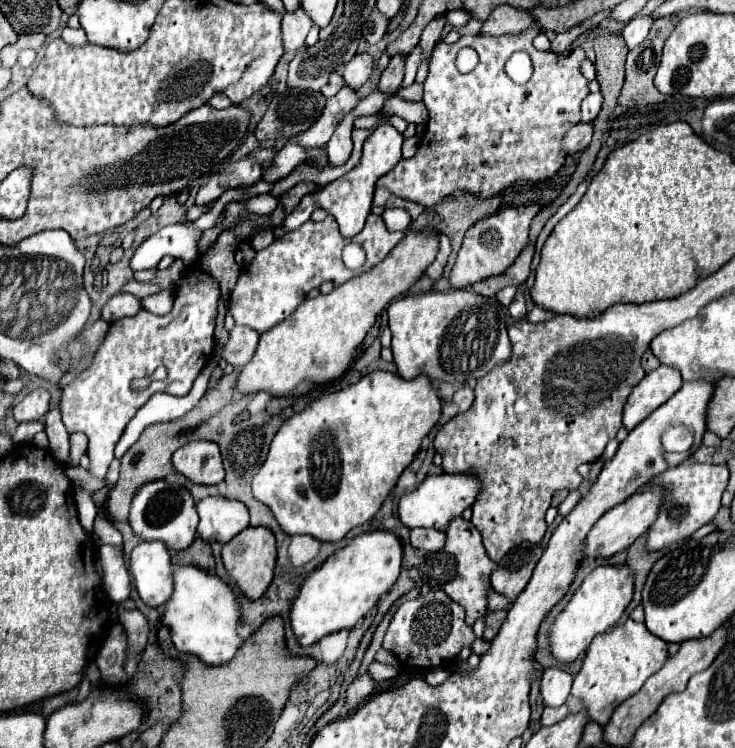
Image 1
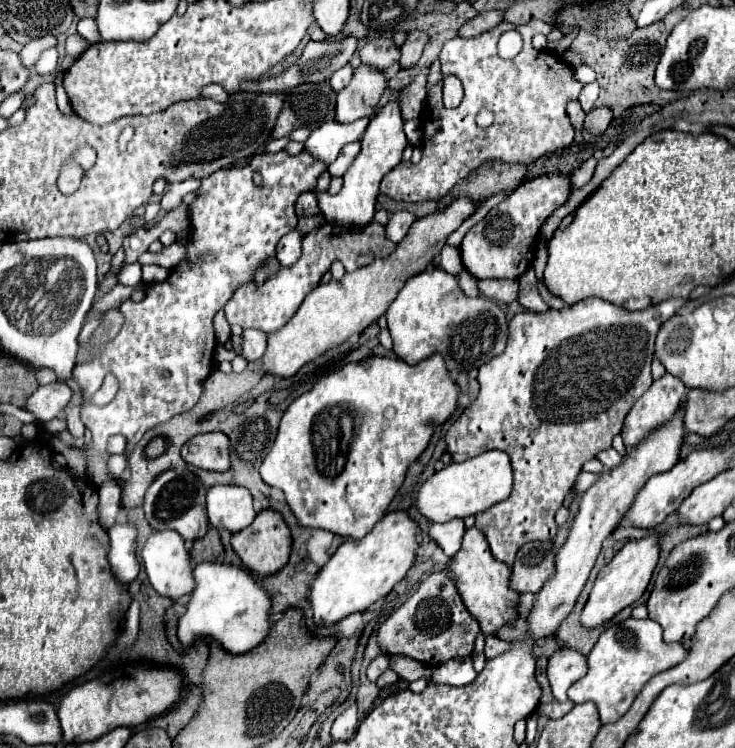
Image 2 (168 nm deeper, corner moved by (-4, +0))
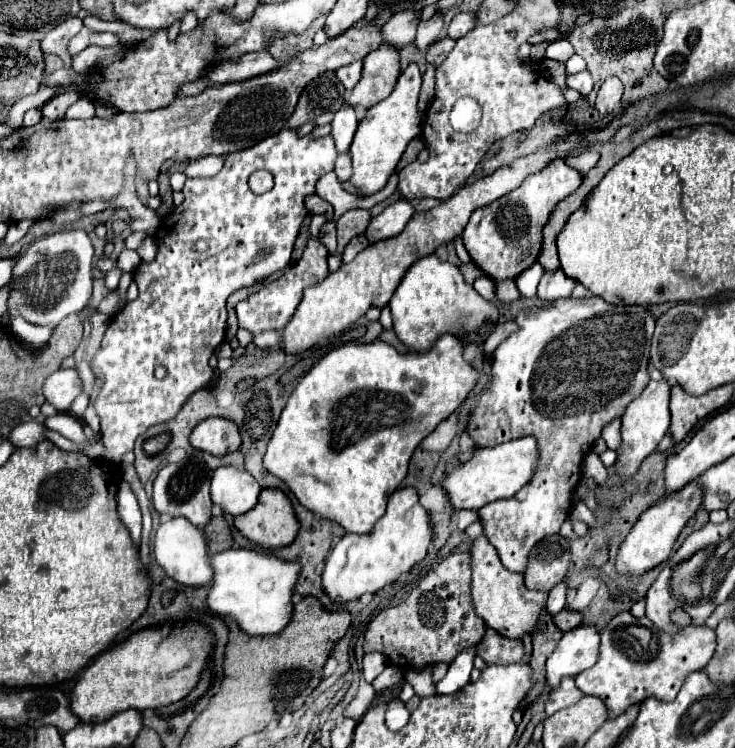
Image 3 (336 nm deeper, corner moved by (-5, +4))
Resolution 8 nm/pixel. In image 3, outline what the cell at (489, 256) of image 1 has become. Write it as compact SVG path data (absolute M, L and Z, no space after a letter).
M555 159L543 171L529 175L521 187L509 195L499 197L487 207L475 209L461 235L471 261L493 281L515 279L537 261L541 251L541 229L547 223L549 213L561 199L571 195L581 185L581 179L583 177L575 169L567 167L563 159Z

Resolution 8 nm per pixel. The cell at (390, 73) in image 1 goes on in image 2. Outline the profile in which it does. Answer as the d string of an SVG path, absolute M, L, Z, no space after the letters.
M412 31L406 39L406 43L402 45L402 57L400 57L400 67L402 69L410 69L422 55L424 45L428 43L428 35L424 31Z

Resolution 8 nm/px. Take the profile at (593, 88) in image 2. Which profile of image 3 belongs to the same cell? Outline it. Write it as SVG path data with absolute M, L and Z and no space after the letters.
M583 71L583 73L577 73L577 75L567 75L567 83L571 89L579 91L583 97L587 97L593 89L593 77L589 71Z

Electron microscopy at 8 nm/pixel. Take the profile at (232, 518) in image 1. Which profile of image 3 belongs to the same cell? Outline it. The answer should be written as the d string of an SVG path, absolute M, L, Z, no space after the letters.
M219 467L211 479L211 501L225 513L237 517L257 505L261 493L259 483L247 471L235 467Z

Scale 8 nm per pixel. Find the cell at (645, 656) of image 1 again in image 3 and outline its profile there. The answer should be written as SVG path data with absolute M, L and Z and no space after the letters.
M629 611L615 615L607 627L601 631L599 661L575 677L575 685L585 695L601 697L607 705L609 719L619 717L629 705L643 701L647 697L657 697L661 701L673 701L679 693L685 677L693 671L703 669L717 647L715 631L709 627L683 627L675 637L665 635L661 629L643 617L635 619Z

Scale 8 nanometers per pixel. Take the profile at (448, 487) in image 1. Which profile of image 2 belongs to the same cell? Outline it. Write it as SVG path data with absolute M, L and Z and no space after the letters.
M486 451L474 459L462 461L462 463L450 463L442 471L434 473L418 493L418 509L424 517L428 517L434 523L446 523L454 517L468 517L476 515L480 511L486 511L488 507L504 501L512 493L512 463L510 457L504 451Z

